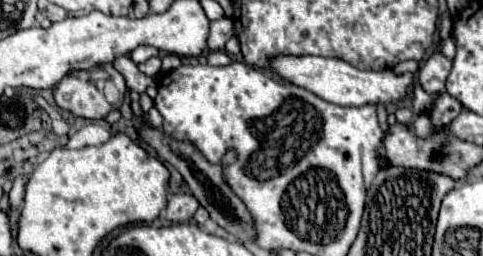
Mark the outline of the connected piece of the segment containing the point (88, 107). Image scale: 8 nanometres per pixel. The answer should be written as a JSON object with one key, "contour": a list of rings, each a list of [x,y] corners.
{"contour":[[[96,66],[92,70],[68,74],[68,78],[54,90],[56,104],[82,118],[106,118],[106,114],[116,108],[116,104],[110,104],[104,96],[104,82],[108,78],[124,96],[124,76],[114,66]]]}

